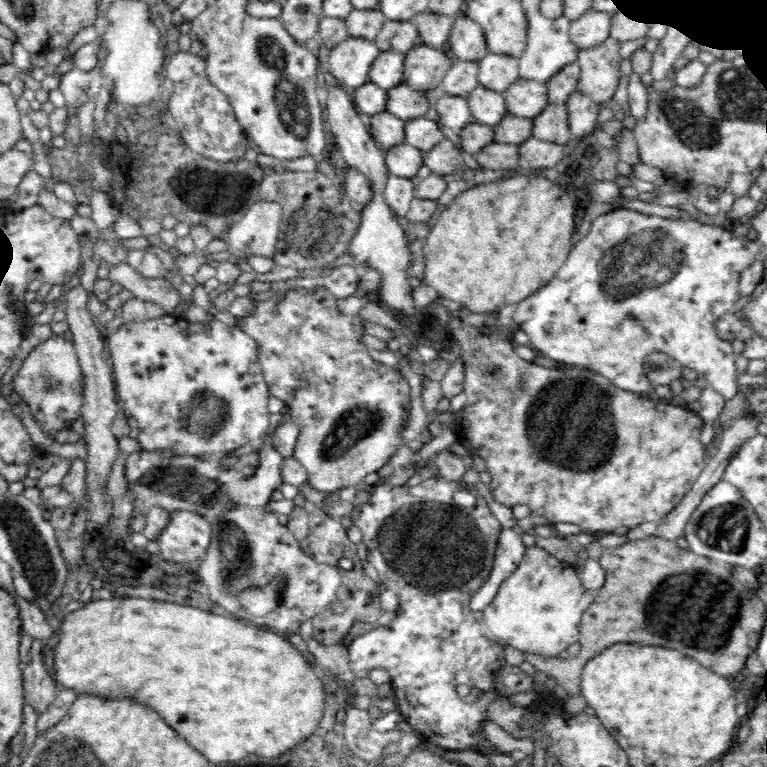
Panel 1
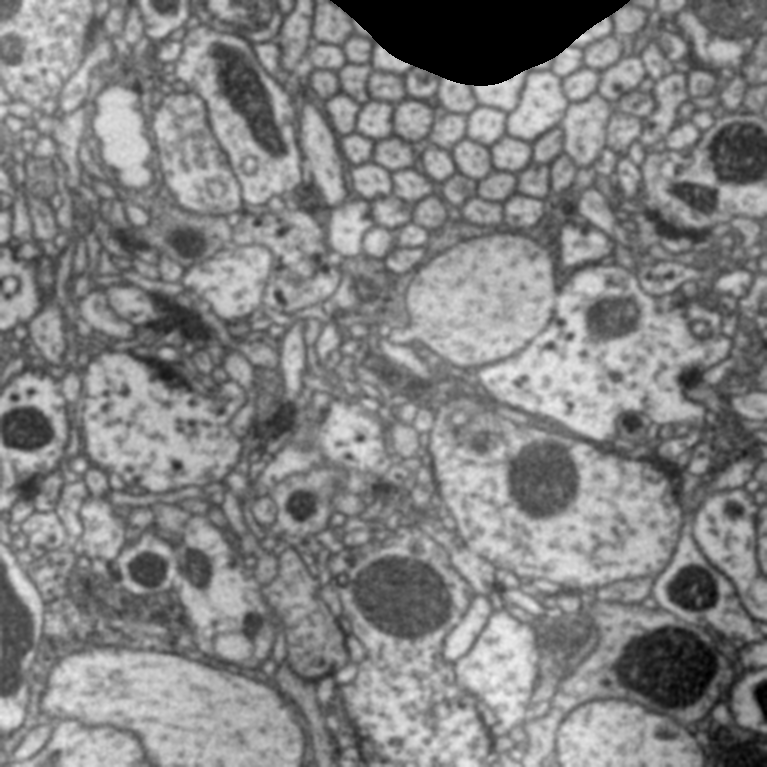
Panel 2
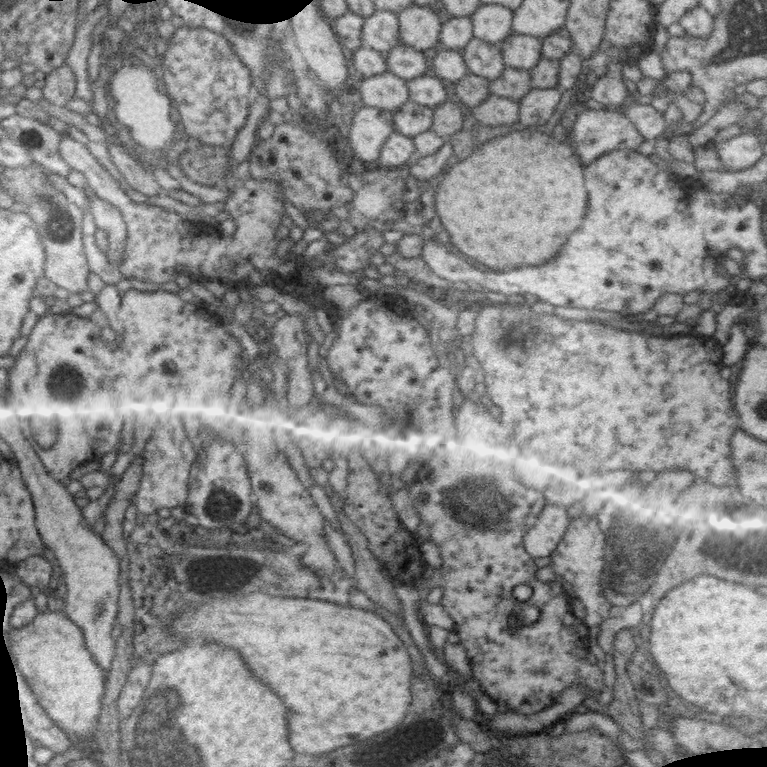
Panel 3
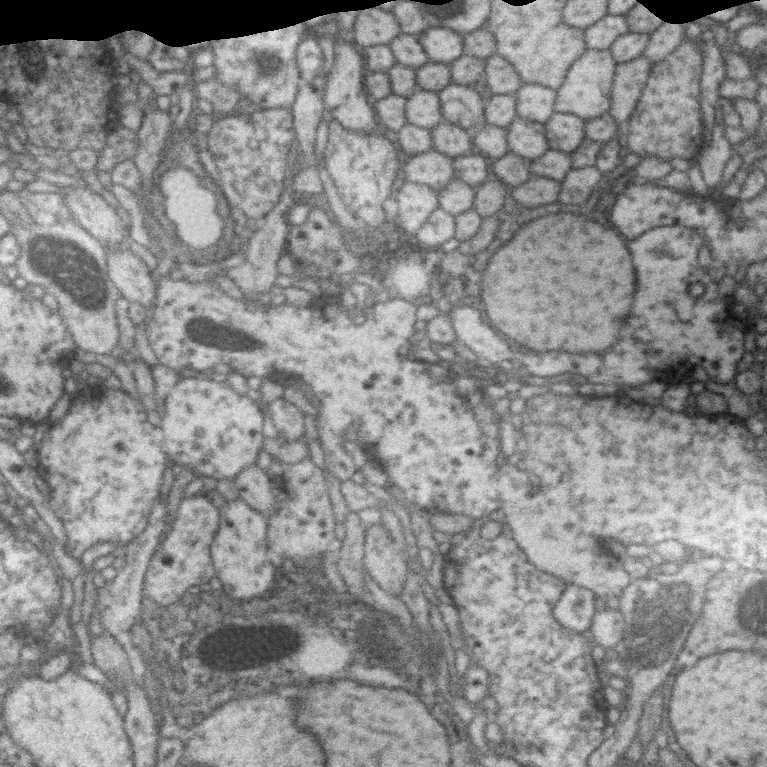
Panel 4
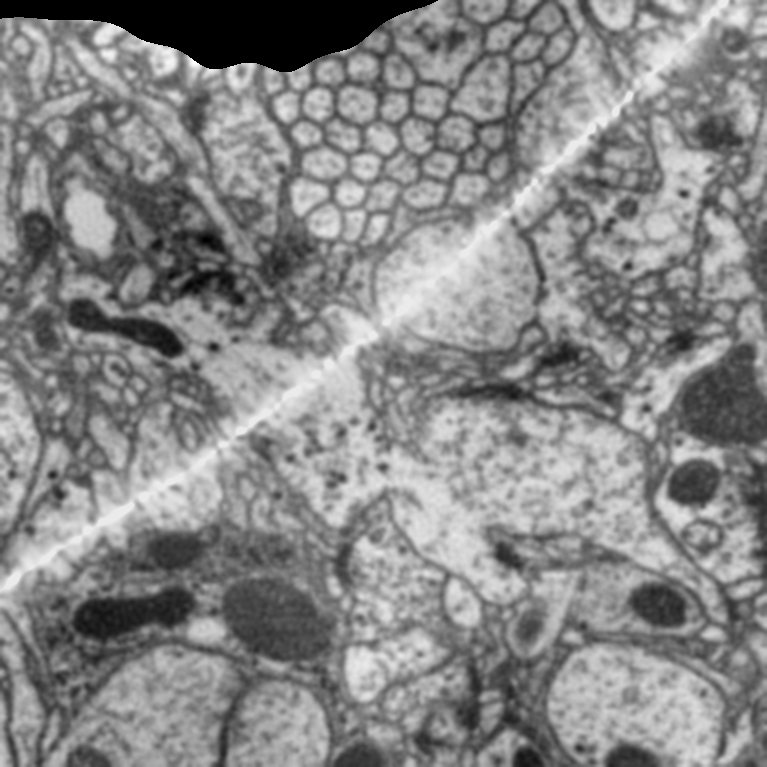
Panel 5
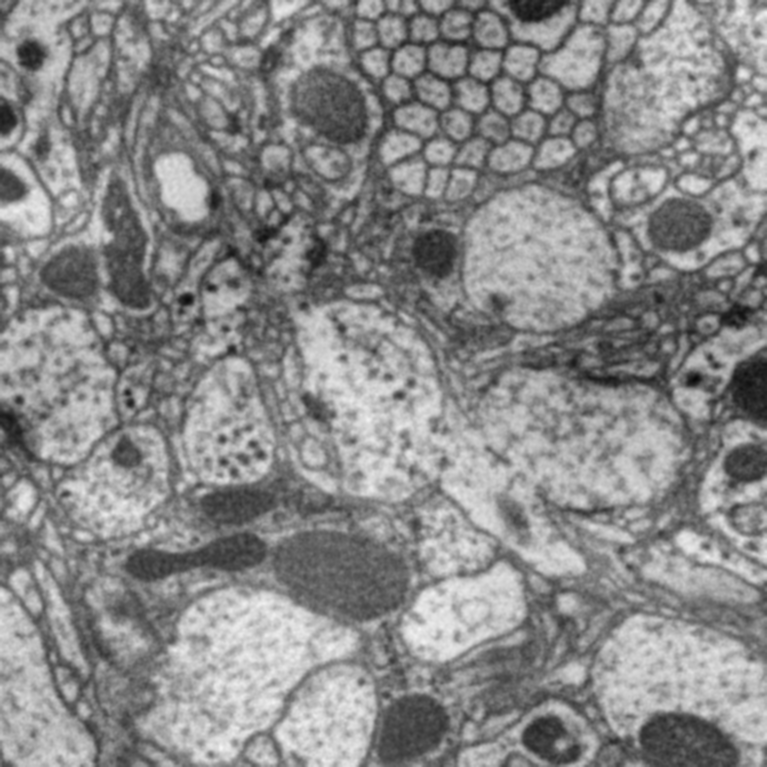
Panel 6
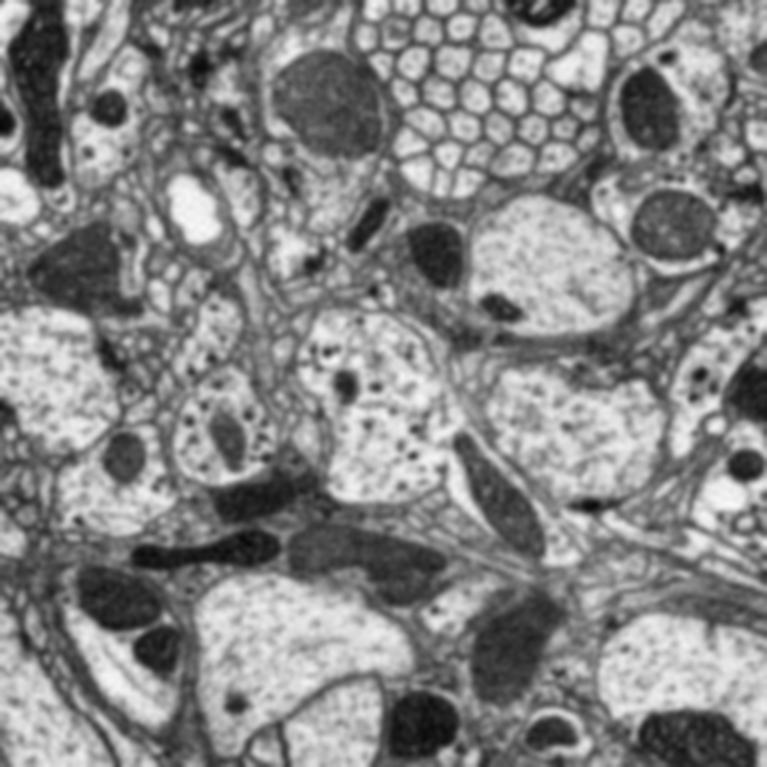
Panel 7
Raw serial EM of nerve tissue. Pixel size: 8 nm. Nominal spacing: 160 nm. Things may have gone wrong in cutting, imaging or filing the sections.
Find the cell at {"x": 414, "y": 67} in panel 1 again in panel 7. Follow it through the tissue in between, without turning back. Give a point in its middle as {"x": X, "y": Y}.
{"x": 453, "y": 62}

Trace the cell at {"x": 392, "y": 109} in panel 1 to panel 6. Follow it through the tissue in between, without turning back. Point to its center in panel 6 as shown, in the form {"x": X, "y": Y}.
{"x": 436, "y": 93}

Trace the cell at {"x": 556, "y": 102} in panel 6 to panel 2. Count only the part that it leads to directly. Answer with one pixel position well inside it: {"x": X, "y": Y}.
{"x": 508, "y": 154}

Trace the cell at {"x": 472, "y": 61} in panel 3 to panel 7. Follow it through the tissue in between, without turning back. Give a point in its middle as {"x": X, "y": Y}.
{"x": 511, "y": 98}

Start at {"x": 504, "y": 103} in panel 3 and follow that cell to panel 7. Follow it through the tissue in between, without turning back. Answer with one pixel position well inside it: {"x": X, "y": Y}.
{"x": 515, "y": 160}

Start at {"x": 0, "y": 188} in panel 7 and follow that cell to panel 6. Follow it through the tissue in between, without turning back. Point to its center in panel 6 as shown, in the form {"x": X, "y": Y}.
{"x": 7, "y": 186}

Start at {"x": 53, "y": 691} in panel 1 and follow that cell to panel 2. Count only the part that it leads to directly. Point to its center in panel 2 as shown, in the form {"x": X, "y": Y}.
{"x": 9, "y": 609}

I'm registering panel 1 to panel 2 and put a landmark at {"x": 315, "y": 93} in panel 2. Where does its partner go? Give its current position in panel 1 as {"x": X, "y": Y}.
{"x": 333, "y": 45}

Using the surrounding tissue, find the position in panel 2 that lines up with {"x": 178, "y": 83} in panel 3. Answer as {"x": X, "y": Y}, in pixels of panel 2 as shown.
{"x": 172, "y": 149}

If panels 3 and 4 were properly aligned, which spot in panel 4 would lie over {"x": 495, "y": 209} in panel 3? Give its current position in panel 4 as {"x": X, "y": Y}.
{"x": 533, "y": 286}

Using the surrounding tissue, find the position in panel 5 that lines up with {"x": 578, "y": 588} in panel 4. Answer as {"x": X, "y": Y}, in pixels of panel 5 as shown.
{"x": 462, "y": 576}

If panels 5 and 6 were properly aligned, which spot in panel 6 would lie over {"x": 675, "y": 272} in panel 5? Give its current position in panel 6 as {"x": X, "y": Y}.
{"x": 739, "y": 252}

